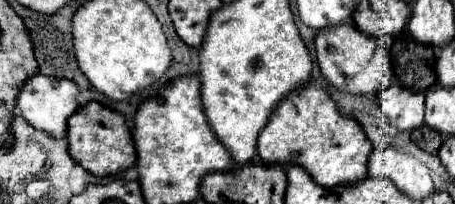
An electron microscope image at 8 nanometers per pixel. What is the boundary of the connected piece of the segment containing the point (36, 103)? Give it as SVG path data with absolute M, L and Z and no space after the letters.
M39 73L39 75L27 79L27 83L21 87L17 105L19 105L21 115L25 117L25 121L31 127L45 131L53 139L63 139L67 135L67 119L73 113L77 113L77 109L79 109L77 97L79 97L79 89L75 83L69 83L65 79L49 79L47 75Z

